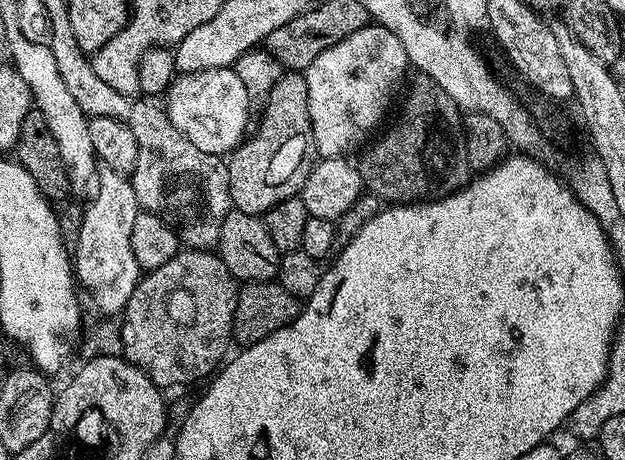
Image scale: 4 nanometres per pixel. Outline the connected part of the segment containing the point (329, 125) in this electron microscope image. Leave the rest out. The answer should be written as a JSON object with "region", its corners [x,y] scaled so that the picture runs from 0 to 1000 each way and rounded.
{"region":[[[595,48],[587,57],[576,61],[570,70],[560,74],[557,80],[547,83],[538,98],[528,100],[526,107],[517,109],[509,126],[502,126],[501,135],[494,139],[491,154],[486,157],[490,170],[490,187],[493,189],[493,228],[496,230],[496,265],[499,267],[499,304],[506,313],[507,333],[514,341],[523,343],[526,339],[541,339],[546,343],[555,341],[557,330],[563,330],[602,276],[608,270],[608,259],[614,252],[614,241],[621,235],[621,224],[627,217],[627,207],[634,200],[634,189],[640,183],[640,172],[646,165],[646,154],[654,154],[656,141],[653,137],[653,120],[643,100],[643,91],[637,83],[637,74],[630,74],[624,65],[618,65],[605,50]]]}

